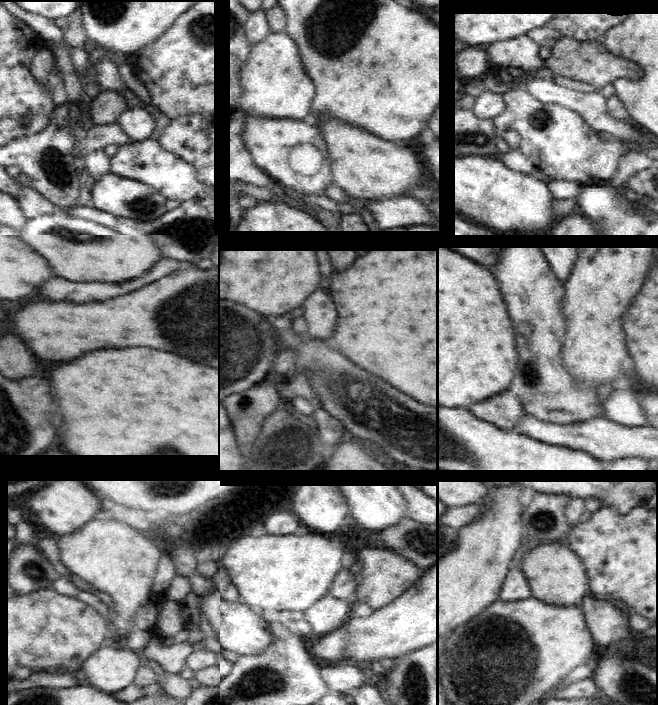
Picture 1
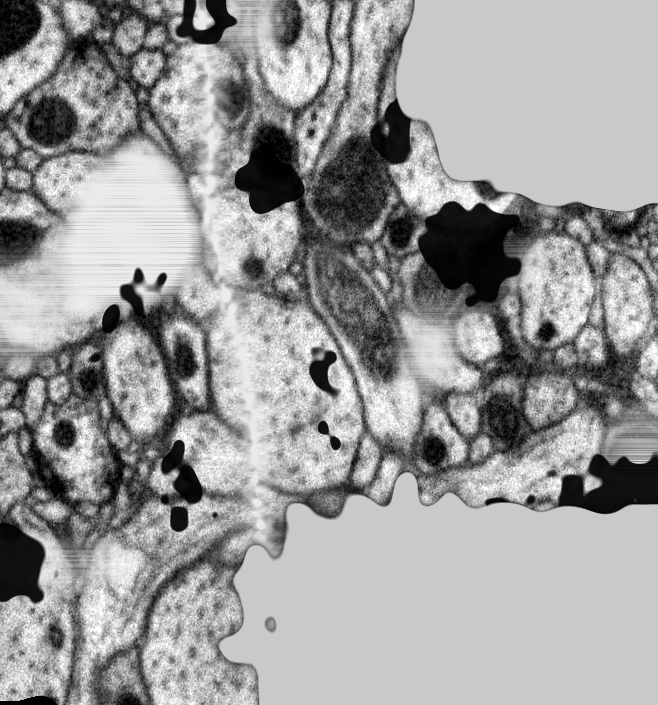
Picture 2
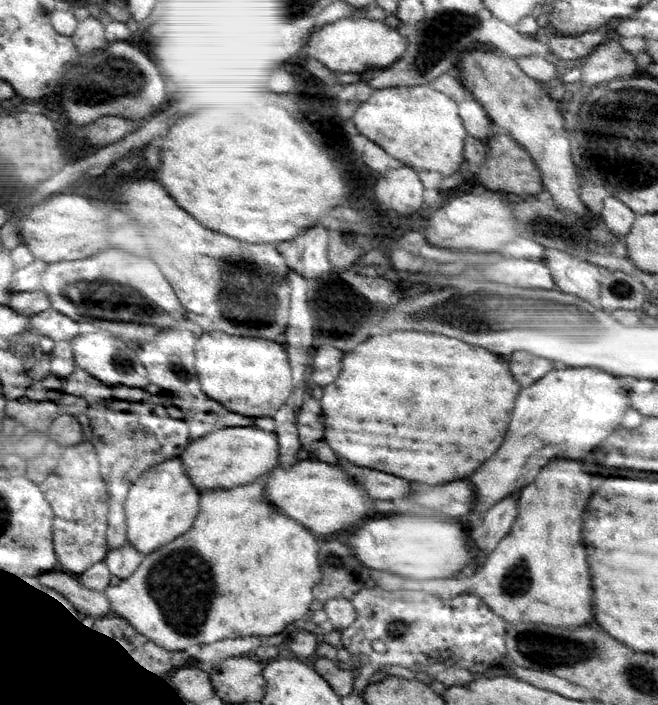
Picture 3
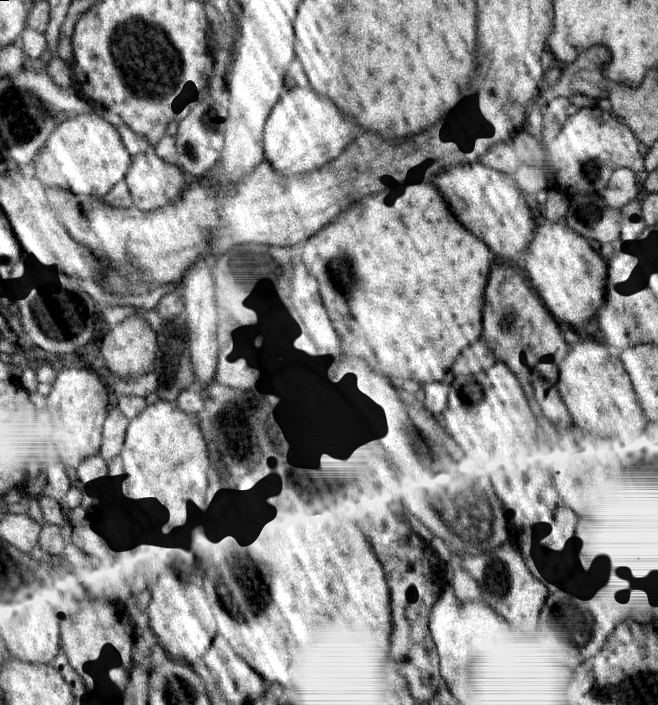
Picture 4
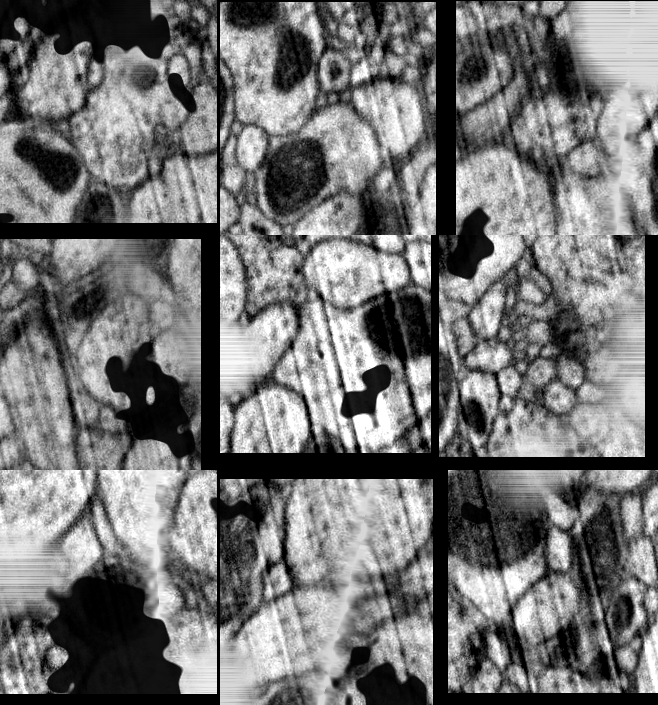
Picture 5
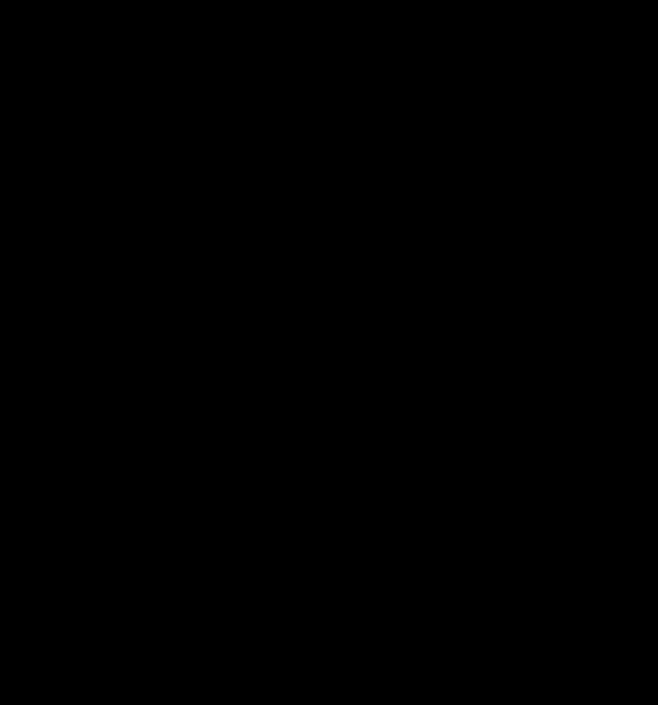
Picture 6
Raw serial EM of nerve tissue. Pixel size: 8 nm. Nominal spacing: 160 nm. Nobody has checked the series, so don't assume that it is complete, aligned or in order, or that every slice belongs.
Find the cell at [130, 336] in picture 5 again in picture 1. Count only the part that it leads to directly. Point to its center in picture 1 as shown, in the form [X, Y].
[274, 572]

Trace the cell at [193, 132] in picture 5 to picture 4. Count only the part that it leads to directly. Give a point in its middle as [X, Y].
[643, 107]

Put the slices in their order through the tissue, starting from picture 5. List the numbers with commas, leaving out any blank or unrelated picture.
5, 3, 1, 2, 4

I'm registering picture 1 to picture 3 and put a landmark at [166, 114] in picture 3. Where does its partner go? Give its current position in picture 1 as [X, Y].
[72, 422]

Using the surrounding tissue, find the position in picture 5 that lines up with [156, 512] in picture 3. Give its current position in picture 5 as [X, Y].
[371, 272]

